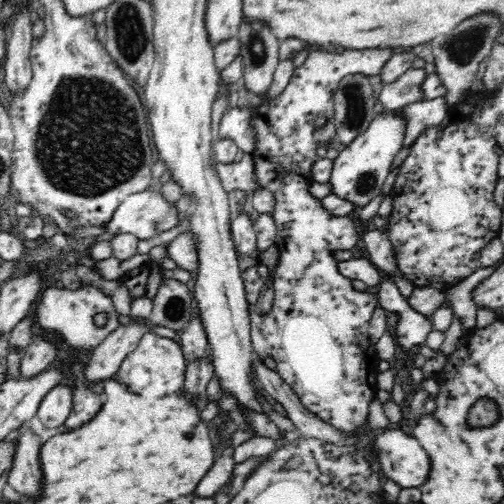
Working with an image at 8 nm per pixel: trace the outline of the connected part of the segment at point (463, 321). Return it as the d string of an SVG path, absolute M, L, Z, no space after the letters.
M496 263L492 266L480 266L478 269L474 269L470 276L457 281L446 290L448 298L452 301L454 318L459 320L460 326L462 326L460 330L464 335L474 329L476 322L477 307L473 302L473 290L478 286L478 282L482 282L484 278L488 278L494 272L496 266L498 266Z

